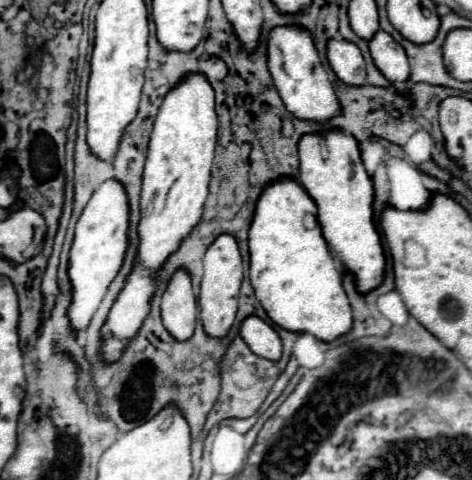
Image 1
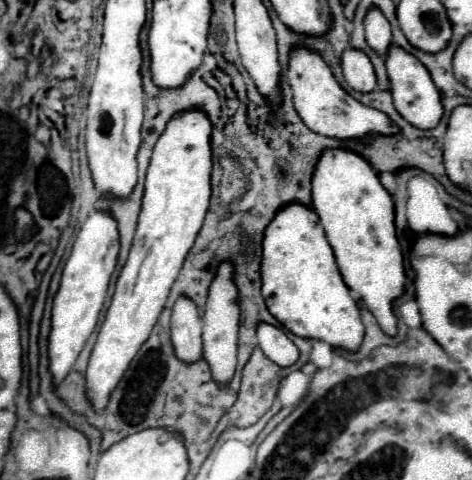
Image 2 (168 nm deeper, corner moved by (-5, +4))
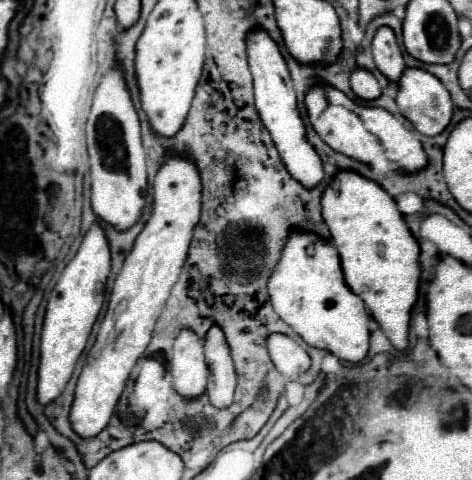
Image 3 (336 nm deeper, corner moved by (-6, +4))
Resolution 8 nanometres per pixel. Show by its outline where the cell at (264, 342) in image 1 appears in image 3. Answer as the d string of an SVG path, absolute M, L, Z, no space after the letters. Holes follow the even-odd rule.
M282 333L268 335L266 347L276 369L290 379L302 375L310 367L310 357L306 349L288 335L282 335Z

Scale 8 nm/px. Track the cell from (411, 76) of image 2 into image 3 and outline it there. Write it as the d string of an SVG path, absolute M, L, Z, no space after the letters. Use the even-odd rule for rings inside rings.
M408 67L402 77L398 79L398 93L396 93L396 105L400 109L400 113L416 127L416 131L424 133L424 135L436 135L442 133L446 129L446 125L450 123L454 105L450 99L450 93L446 91L446 87L432 77L432 73L424 71L424 69L416 69L416 67Z

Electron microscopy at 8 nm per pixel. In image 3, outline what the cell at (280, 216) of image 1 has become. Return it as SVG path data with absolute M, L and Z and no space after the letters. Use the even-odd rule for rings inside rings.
M290 229L278 265L268 279L268 295L276 315L310 347L330 351L348 363L358 363L366 357L370 337L366 305L348 289L338 251L328 239L312 231Z

